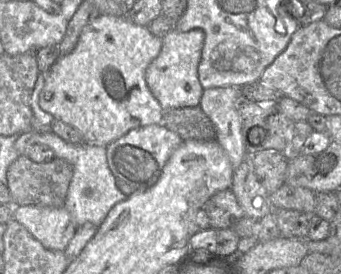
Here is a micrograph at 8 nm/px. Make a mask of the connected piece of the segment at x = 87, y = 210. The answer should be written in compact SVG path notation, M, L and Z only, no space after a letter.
M52 131L37 133L36 143L50 147L55 157L66 160L73 168L64 207L77 226L89 222L99 227L110 209L127 198L116 186L116 180L107 164L105 147L86 142L73 145L67 143Z

